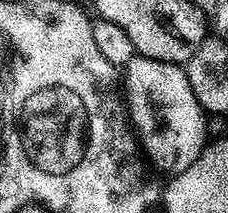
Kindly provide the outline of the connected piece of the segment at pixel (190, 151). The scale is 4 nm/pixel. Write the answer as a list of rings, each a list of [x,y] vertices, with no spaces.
[[[134,54],[133,60],[123,68],[123,98],[129,122],[139,140],[140,150],[152,166],[154,163],[159,170],[166,171],[166,176],[172,177],[183,173],[183,169],[187,169],[187,165],[191,165],[191,161],[199,157],[207,142],[205,133],[207,112],[199,105],[182,64],[155,61],[151,57]]]

